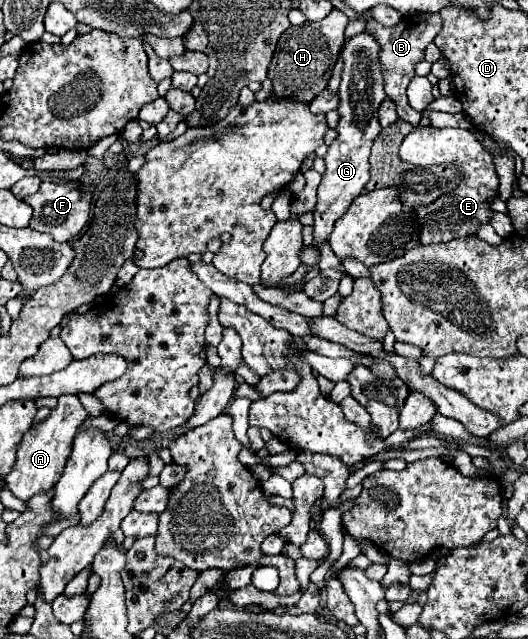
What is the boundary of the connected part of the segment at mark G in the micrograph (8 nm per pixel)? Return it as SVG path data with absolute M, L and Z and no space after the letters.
M362 31L348 39L340 51L340 57L344 61L342 69L342 83L340 83L340 103L338 103L338 137L332 141L328 155L324 157L326 161L326 173L322 175L322 183L318 187L318 201L314 207L314 245L306 245L300 251L300 261L302 265L308 265L312 269L318 269L320 263L320 247L322 243L328 241L328 235L334 229L334 221L344 215L348 205L362 193L364 185L370 179L370 147L372 141L380 133L380 123L378 123L378 109L380 103L386 99L384 93L384 77L382 77L382 63L380 63L380 45L376 37L368 31Z

